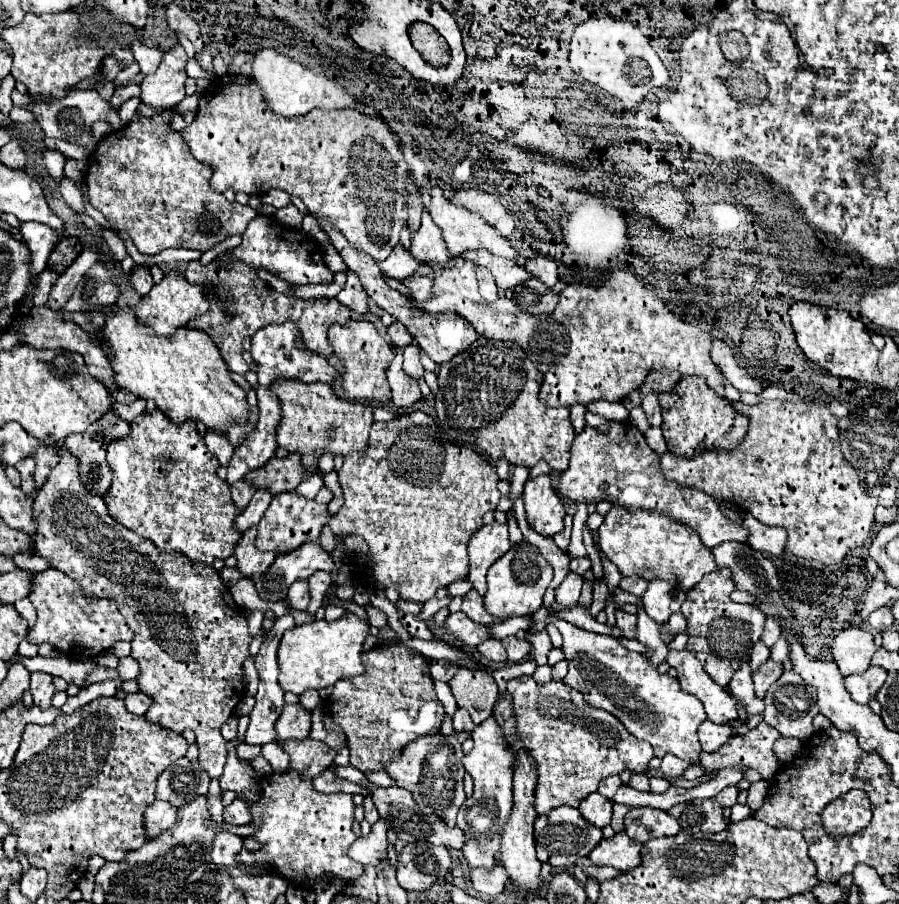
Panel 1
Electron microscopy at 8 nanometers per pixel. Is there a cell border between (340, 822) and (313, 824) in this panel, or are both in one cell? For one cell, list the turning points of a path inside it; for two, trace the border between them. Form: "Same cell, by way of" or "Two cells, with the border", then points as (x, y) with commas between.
Same cell, by way of (328, 834)

